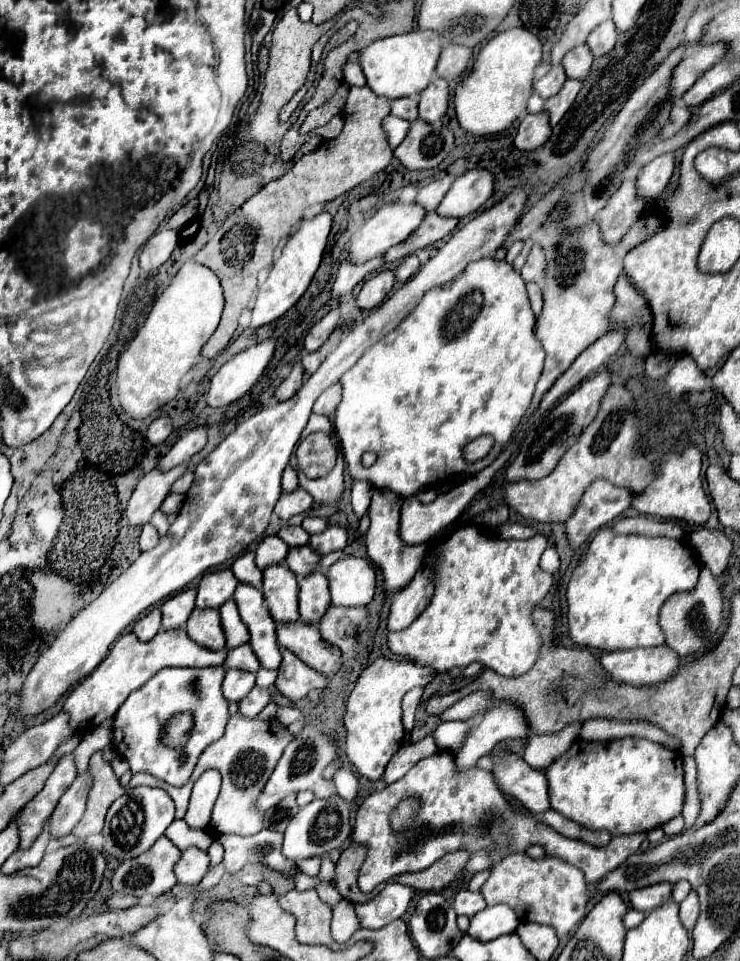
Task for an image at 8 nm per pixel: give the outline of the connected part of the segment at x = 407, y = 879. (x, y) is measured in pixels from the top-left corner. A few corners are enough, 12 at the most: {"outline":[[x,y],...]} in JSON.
{"outline":[[448,852],[424,872],[400,874],[392,882],[438,892],[464,870],[470,854]]}

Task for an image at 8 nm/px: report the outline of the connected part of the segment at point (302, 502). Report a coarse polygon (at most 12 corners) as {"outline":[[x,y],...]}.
{"outline":[[306,490],[284,492],[274,512],[288,522],[314,504]]}

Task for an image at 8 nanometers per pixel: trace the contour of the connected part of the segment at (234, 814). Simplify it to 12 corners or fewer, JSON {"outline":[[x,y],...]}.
{"outline":[[230,718],[184,786],[134,774],[166,790],[184,818],[194,782],[216,768],[216,832],[264,828],[254,802],[290,740],[278,720]]}

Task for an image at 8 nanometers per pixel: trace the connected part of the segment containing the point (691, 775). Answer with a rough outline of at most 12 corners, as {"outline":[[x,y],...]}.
{"outline":[[694,758],[683,759],[686,800],[682,816],[690,828],[700,812]]}

